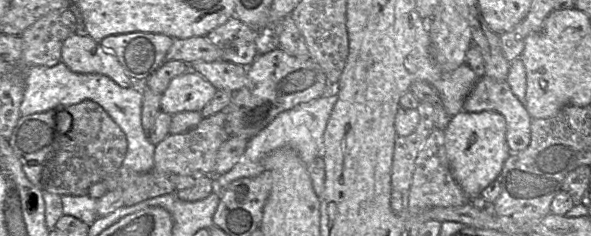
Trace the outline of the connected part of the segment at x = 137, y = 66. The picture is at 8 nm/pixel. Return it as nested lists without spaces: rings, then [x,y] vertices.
[[[158,33],[110,35],[100,45],[112,52],[132,81],[146,81],[165,61],[175,39]]]

